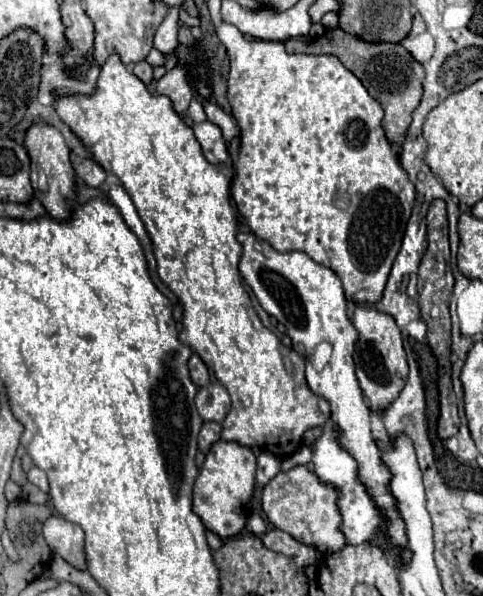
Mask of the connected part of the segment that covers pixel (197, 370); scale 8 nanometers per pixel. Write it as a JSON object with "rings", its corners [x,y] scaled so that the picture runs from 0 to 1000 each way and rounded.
{"rings":[[[398,594],[398,601],[393,601],[389,614],[393,614],[393,631],[398,631],[398,641],[402,641],[406,648],[427,648],[427,644],[435,641],[431,617],[427,617],[427,611],[418,607],[418,601],[414,601],[410,594]]]}

